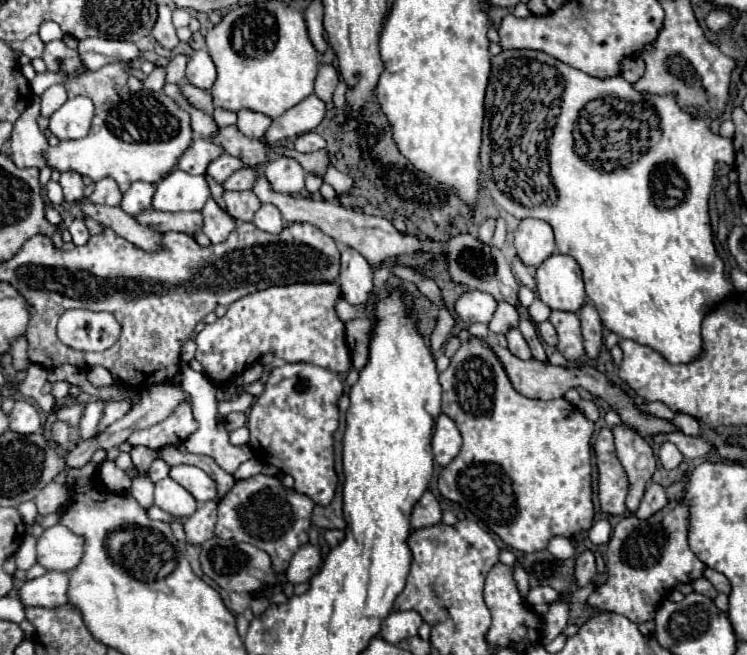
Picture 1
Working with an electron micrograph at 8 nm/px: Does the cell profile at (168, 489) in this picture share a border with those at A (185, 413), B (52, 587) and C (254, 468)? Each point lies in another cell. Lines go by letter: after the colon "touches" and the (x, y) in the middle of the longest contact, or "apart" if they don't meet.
A: apart
B: apart
C: apart

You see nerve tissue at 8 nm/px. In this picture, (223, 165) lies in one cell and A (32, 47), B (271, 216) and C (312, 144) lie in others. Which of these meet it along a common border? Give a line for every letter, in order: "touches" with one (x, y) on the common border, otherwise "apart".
A: apart
B: apart
C: apart

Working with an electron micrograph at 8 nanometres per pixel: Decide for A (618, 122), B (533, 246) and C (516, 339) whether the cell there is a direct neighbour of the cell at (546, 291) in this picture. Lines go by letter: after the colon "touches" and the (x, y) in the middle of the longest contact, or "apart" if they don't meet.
A: touches (579, 267)
B: touches (545, 258)
C: apart

